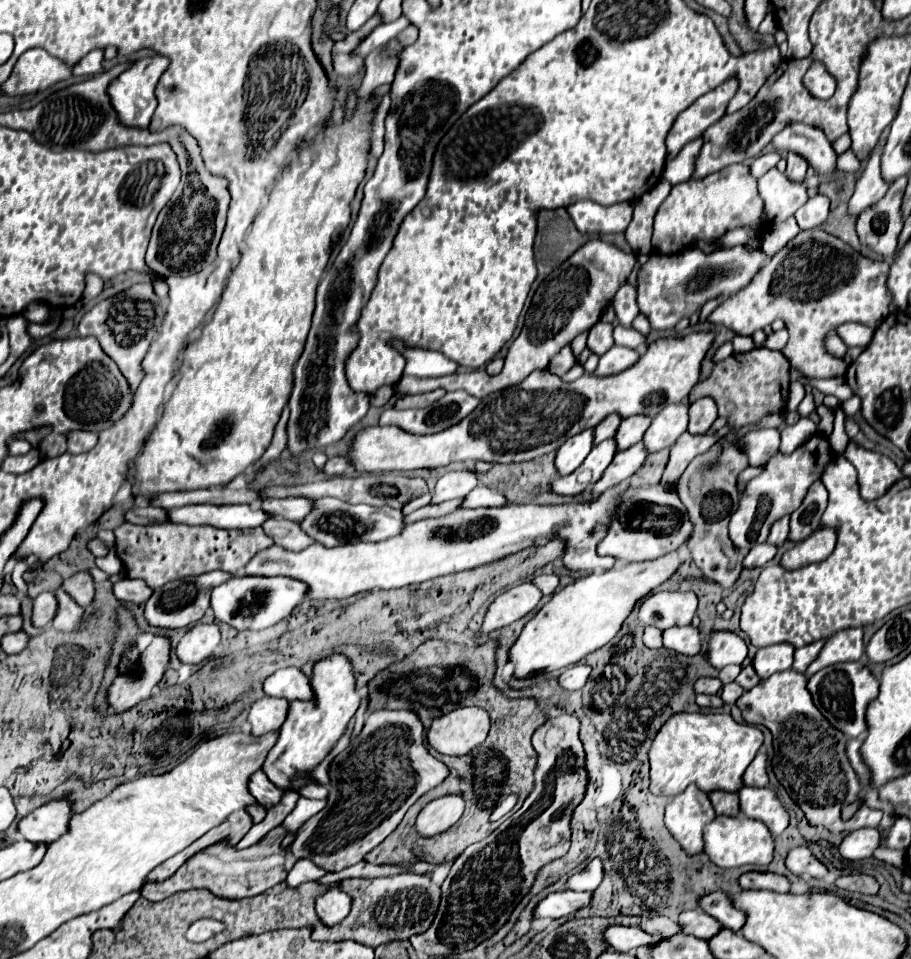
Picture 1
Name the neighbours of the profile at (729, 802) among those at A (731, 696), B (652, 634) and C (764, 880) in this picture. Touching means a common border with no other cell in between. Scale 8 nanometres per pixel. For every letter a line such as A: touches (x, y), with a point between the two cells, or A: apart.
A: apart
B: apart
C: apart

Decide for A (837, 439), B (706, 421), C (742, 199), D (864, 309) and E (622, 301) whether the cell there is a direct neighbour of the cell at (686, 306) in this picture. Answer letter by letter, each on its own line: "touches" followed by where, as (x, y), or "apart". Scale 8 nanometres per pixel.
A: apart
B: apart
C: touches (701, 248)
D: touches (751, 280)
E: touches (636, 298)

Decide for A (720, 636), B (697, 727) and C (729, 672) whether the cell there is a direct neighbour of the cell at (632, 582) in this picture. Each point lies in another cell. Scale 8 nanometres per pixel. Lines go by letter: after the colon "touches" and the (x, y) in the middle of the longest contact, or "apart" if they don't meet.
A: apart
B: apart
C: apart

